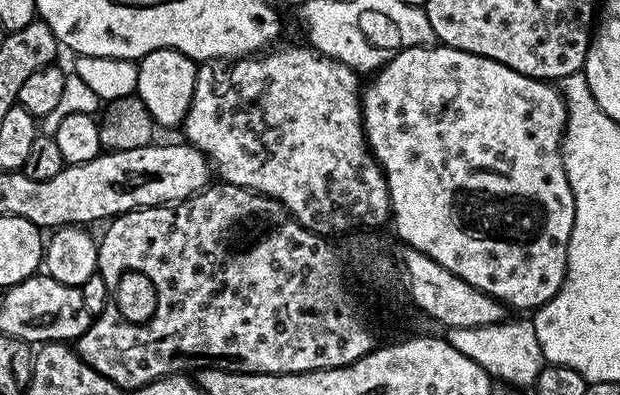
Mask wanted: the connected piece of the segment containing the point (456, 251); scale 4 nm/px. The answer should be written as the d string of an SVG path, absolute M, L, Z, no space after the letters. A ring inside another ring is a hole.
M428 45L425 47L404 47L401 53L397 53L391 60L378 71L370 76L371 84L364 86L361 91L363 101L363 131L367 134L367 146L371 148L371 154L375 156L375 160L379 162L379 167L383 170L383 176L387 182L389 189L389 197L391 198L391 214L393 216L393 224L395 223L395 231L404 240L406 246L417 249L421 253L425 253L433 261L437 261L437 265L441 265L445 269L449 269L449 273L453 273L457 277L461 277L461 281L465 281L469 285L473 285L479 291L493 296L500 303L508 308L516 307L516 312L531 313L540 307L544 307L548 301L561 289L563 280L567 277L567 250L569 249L569 237L573 233L573 221L575 220L575 202L573 201L573 189L567 180L567 174L563 168L563 131L567 127L567 103L563 100L560 88L552 85L550 82L534 79L533 77L525 77L521 73L517 73L513 69L509 69L509 65L501 65L497 61L493 61L489 57L481 57L474 55L468 51L461 49L453 49L452 47L444 47L442 45Z

